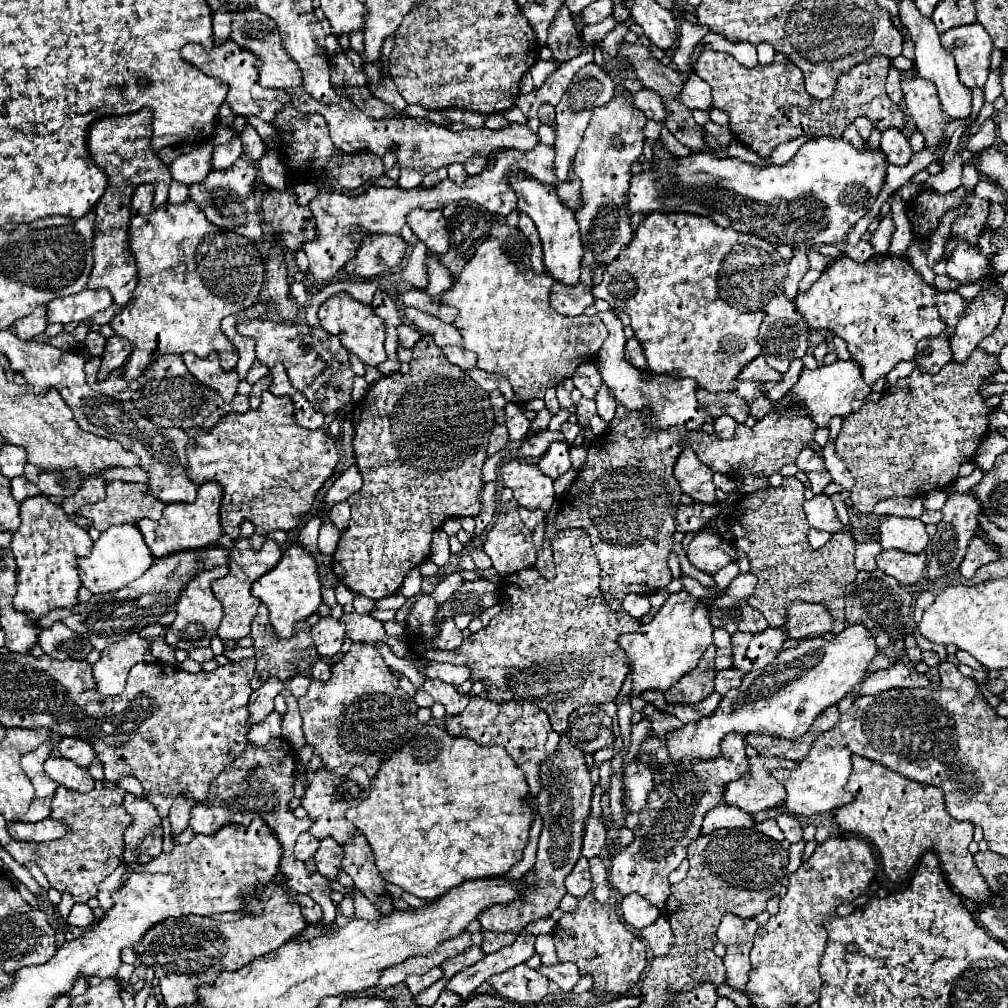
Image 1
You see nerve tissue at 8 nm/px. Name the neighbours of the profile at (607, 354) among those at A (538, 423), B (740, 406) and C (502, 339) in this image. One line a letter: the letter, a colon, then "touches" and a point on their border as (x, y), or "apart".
A: apart
B: touches (702, 405)
C: touches (604, 339)

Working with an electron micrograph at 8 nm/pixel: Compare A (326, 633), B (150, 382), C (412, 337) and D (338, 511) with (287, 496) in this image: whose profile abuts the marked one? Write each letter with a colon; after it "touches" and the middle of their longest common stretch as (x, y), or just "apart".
A: apart
B: touches (218, 421)
C: apart
D: apart

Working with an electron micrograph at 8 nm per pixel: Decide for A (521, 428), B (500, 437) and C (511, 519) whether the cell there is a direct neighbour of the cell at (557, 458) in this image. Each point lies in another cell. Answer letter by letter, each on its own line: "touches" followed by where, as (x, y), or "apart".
A: apart
B: apart
C: apart

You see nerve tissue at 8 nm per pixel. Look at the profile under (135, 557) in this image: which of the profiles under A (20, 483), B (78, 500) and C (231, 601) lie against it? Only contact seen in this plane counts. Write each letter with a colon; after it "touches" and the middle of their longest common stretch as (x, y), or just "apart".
A: apart
B: apart
C: apart

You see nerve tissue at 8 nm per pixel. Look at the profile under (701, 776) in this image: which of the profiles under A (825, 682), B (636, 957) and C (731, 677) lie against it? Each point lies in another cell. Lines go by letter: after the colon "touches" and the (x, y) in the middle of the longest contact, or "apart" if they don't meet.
A: touches (714, 757)
B: touches (609, 880)
C: apart

